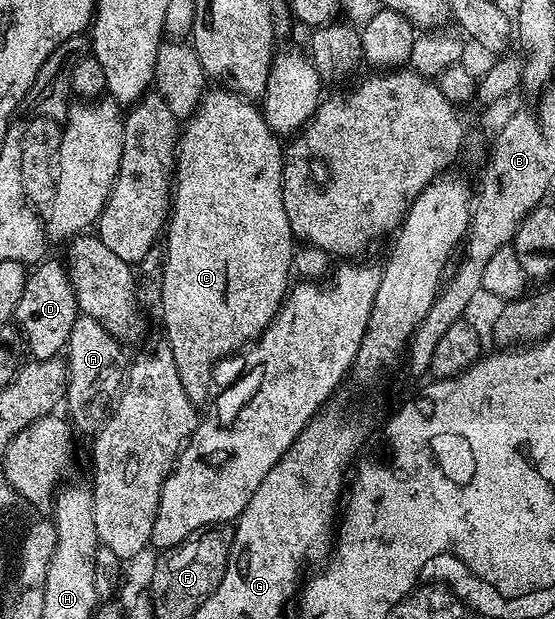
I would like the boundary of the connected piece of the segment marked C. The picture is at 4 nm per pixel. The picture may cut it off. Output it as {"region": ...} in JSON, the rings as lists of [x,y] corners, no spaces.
{"region":[[[211,89],[204,94],[202,101],[199,102],[199,108],[190,119],[186,120],[179,136],[175,174],[173,176],[171,213],[165,228],[165,243],[167,239],[167,245],[165,244],[162,248],[164,284],[161,288],[160,305],[163,327],[167,330],[165,341],[171,347],[173,361],[177,361],[177,374],[181,377],[181,385],[185,385],[185,393],[196,405],[203,405],[208,402],[209,396],[212,394],[211,374],[214,373],[219,359],[233,354],[238,347],[244,346],[243,348],[246,348],[248,345],[254,344],[255,340],[263,334],[263,330],[275,320],[276,313],[283,306],[284,299],[287,298],[289,284],[293,279],[292,255],[297,248],[296,240],[291,233],[289,217],[285,213],[285,201],[283,200],[283,153],[285,147],[280,136],[269,129],[262,110],[252,100],[246,99],[244,95],[239,95],[235,91],[215,90],[219,91]]]}

